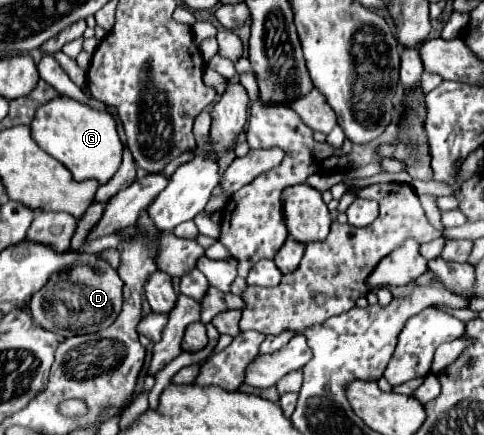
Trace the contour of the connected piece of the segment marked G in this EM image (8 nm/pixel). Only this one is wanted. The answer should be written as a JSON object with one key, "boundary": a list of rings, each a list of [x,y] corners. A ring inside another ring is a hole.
{"boundary":[[[56,96],[36,110],[30,124],[34,142],[52,158],[62,162],[76,180],[94,178],[106,184],[122,162],[122,142],[116,134],[116,122],[108,112],[94,110],[70,96]]]}

